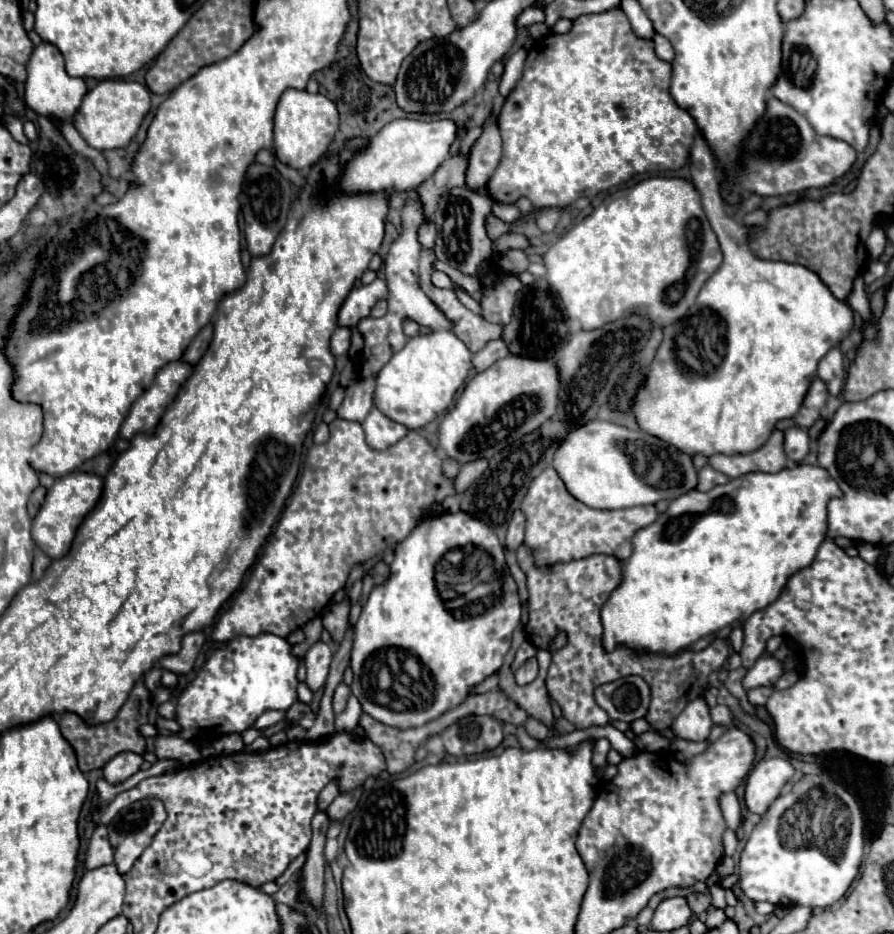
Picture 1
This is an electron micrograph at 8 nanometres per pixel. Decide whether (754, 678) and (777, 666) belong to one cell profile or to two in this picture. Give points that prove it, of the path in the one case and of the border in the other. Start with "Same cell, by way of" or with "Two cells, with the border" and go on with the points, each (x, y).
Same cell, by way of (762, 676)

